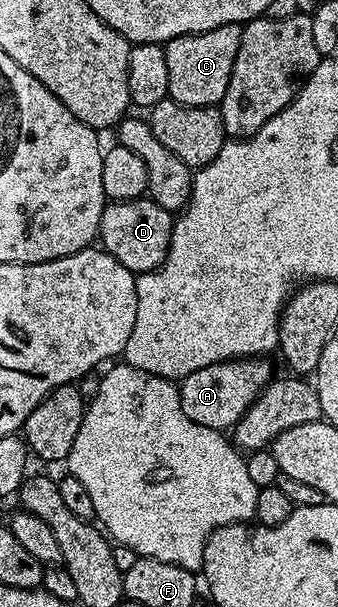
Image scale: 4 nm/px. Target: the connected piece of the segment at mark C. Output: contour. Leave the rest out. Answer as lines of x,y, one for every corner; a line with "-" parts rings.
242,23
223,24
198,34
184,34
164,43
169,97
184,106
217,106
231,84
231,68
241,43

